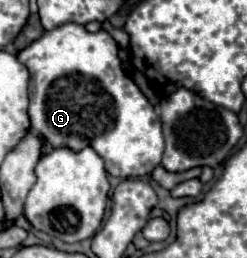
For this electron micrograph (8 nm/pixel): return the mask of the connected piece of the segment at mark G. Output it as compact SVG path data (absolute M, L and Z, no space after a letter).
M78 23L46 31L18 53L30 71L30 123L52 147L80 151L90 145L114 177L146 177L162 161L164 137L160 117L130 77L122 71L118 45L104 29L88 33Z

